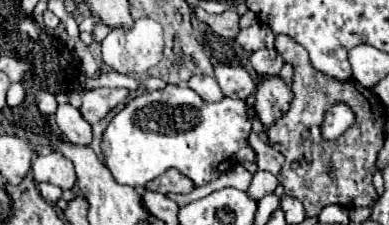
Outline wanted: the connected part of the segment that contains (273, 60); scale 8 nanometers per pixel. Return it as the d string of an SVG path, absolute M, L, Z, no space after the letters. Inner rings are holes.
M266 48L253 52L250 63L258 75L269 78L280 73L284 60L275 48Z

